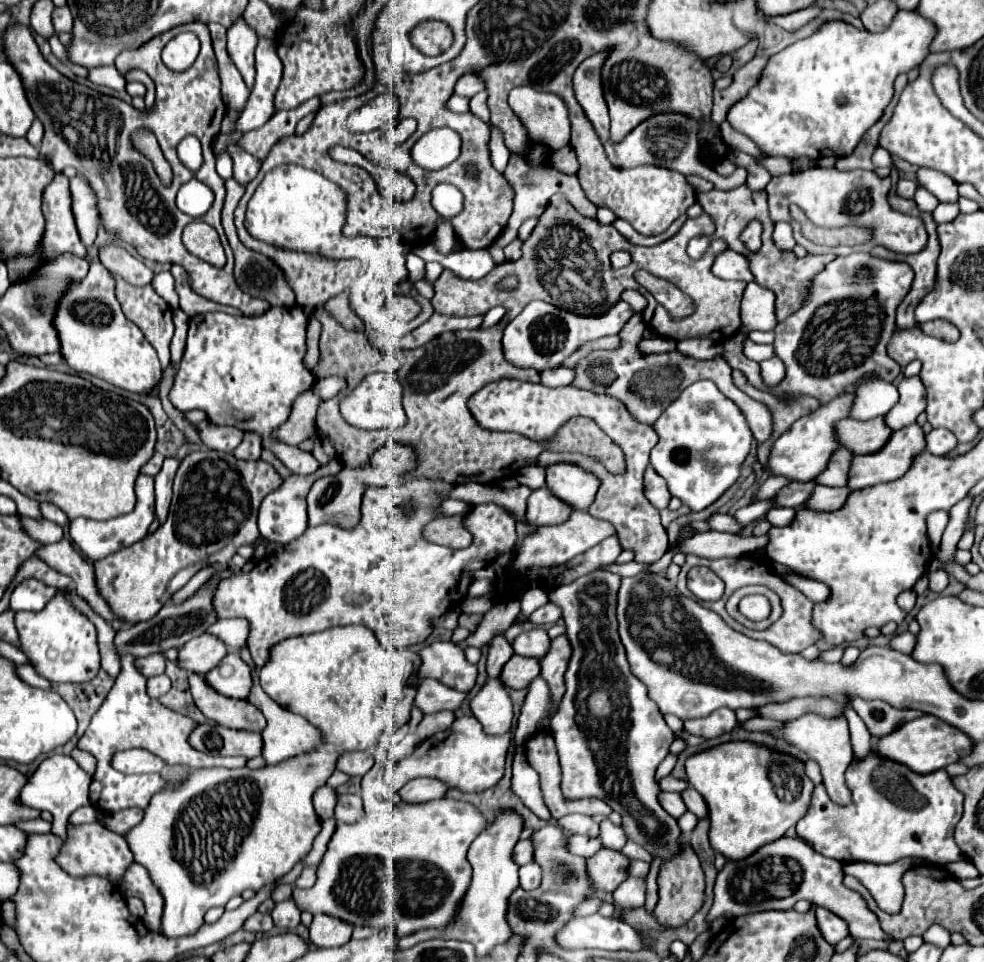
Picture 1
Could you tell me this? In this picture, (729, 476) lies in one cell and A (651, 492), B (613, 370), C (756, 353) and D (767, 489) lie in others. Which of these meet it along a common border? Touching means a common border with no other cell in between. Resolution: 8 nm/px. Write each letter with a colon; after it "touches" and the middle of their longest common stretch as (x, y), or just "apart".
A: touches (663, 478)
B: touches (722, 393)
C: apart
D: apart

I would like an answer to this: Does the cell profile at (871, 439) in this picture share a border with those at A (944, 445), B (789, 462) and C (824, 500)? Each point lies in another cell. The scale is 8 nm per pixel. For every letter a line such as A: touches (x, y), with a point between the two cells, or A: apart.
A: apart
B: touches (837, 433)
C: apart

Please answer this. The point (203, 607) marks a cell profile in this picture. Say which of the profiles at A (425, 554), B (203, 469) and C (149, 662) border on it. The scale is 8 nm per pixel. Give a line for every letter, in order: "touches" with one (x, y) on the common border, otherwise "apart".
A: touches (215, 594)
B: touches (152, 616)
C: touches (151, 654)

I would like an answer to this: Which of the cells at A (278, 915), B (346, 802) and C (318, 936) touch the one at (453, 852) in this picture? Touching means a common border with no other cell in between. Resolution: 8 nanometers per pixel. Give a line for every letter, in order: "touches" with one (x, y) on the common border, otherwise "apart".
A: touches (296, 903)
B: touches (358, 818)
C: touches (334, 916)

